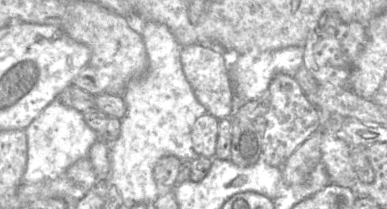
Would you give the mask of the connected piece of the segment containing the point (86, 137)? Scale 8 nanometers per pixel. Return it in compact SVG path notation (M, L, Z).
M58 98L47 105L25 129L27 165L22 184L35 184L55 179L71 165L88 156L91 146L100 138L85 122L83 113L64 105Z

